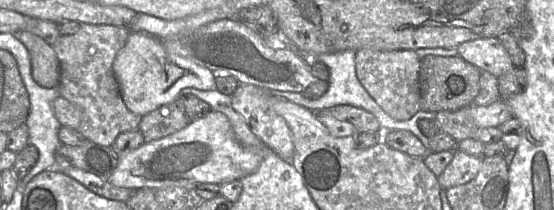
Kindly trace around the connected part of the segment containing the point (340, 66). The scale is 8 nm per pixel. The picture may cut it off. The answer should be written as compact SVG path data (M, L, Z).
M346 50L337 53L321 54L318 56L305 56L305 55L303 56L305 58L310 58L313 61L322 62L328 67L330 78L328 80L327 91L322 96L317 98L306 97L300 92L289 92L289 91L281 91L281 90L273 90L273 89L267 91L270 93L270 95L283 97L288 101L304 106L310 109L311 111L328 110L329 108L335 105L351 105L362 108L372 113L377 118L382 131L390 131L390 130L410 131L416 137L418 137L418 139L423 143L423 145L426 148L430 150L430 138L426 136L418 126L418 122L421 119L431 120L431 115L428 114L429 111L419 110L413 117L404 121L396 120L392 118L389 114L387 114L369 95L369 93L365 90L365 88L358 80L356 76L356 68L355 68L355 51Z

